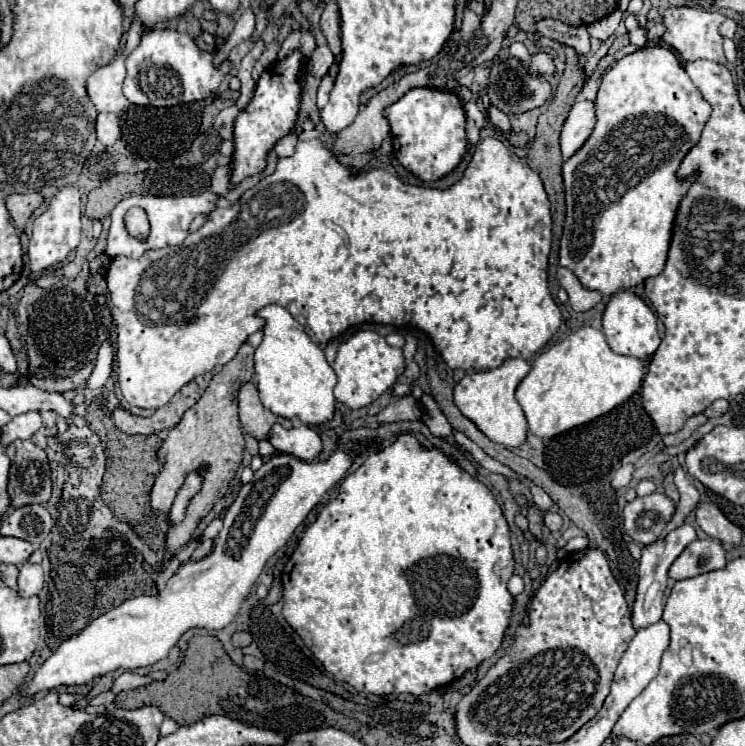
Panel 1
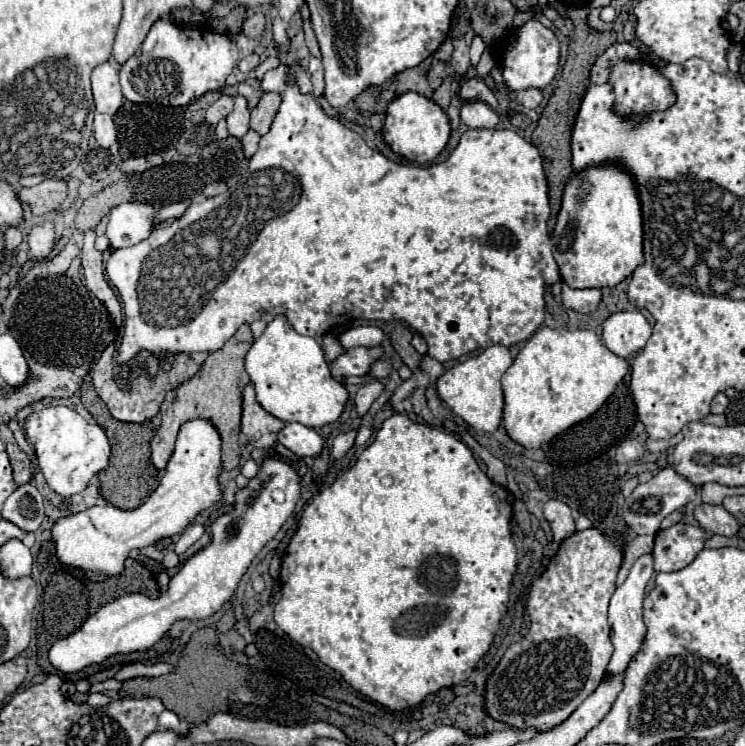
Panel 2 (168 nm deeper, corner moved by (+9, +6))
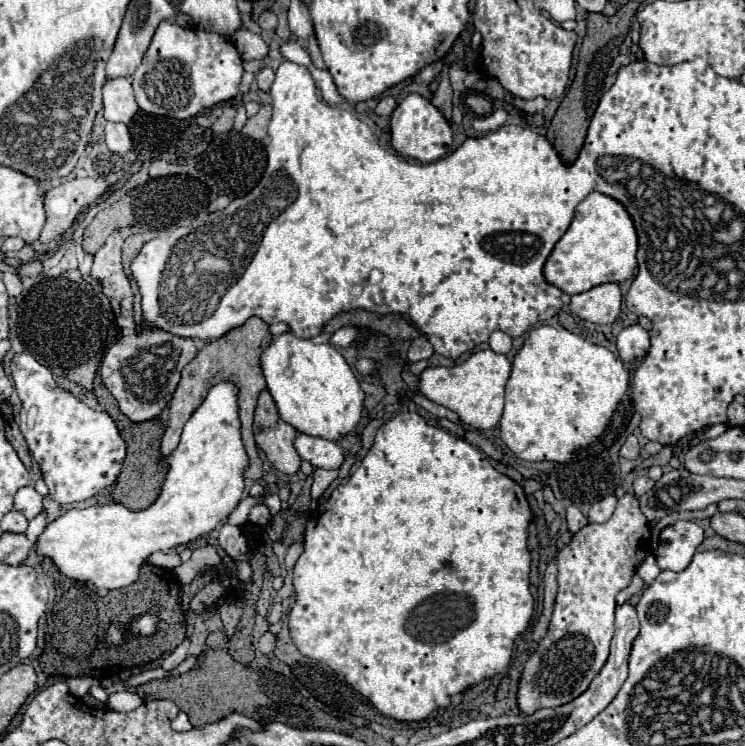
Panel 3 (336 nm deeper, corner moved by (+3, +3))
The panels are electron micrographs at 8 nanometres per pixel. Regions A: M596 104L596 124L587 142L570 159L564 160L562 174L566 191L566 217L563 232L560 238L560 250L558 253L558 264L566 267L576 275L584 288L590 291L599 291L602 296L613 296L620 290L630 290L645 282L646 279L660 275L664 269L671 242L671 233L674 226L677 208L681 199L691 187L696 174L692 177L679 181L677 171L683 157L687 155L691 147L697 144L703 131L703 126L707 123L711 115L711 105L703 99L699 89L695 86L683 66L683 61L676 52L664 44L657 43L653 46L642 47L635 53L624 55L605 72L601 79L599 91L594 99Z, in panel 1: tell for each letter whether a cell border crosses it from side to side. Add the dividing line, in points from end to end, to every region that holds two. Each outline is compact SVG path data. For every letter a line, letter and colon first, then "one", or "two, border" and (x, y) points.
A: one

